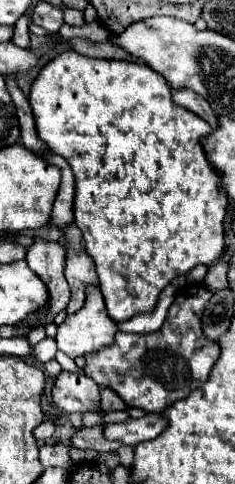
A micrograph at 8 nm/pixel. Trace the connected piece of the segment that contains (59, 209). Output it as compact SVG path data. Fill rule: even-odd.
M49 153L49 155L43 155L43 159L47 163L53 163L61 169L63 173L63 179L61 179L61 187L59 187L59 195L55 199L55 205L53 205L53 211L51 211L51 221L55 221L57 225L69 225L73 221L73 197L75 197L75 181L73 181L73 173L69 169L69 163L55 155L55 153Z

